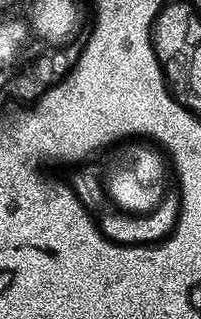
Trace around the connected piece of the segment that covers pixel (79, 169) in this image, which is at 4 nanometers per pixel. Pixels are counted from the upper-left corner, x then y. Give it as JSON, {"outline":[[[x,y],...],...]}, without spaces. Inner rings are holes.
{"outline":[[[122,134],[95,146],[87,158],[76,157],[62,160],[59,164],[44,164],[38,166],[37,172],[41,172],[45,180],[65,188],[65,192],[77,200],[77,208],[85,212],[85,220],[93,224],[93,232],[97,232],[105,244],[113,244],[113,248],[153,252],[153,248],[165,248],[165,244],[181,232],[181,220],[185,220],[185,176],[181,176],[177,156],[172,156],[165,142],[157,136]],[[77,176],[93,176],[93,180],[97,180],[97,188],[101,188],[101,200],[105,200],[117,216],[129,216],[129,220],[161,220],[161,224],[157,224],[157,236],[149,236],[149,240],[117,240],[117,236],[109,236],[109,232],[105,232],[105,224],[101,224],[101,212],[93,212],[93,208],[85,204],[81,188],[77,188]]]}

